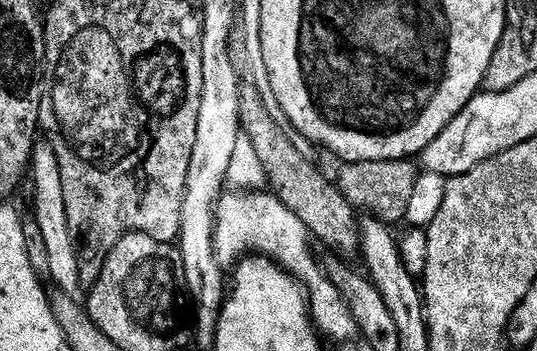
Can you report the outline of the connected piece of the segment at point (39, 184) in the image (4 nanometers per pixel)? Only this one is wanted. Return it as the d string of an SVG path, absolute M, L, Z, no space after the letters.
M47 142L37 143L32 150L30 178L36 187L36 224L40 227L38 240L46 244L50 258L50 270L55 285L66 294L75 297L81 291L82 257L77 254L70 238L70 226L66 222L66 202L62 198L62 161L56 157L57 149Z

